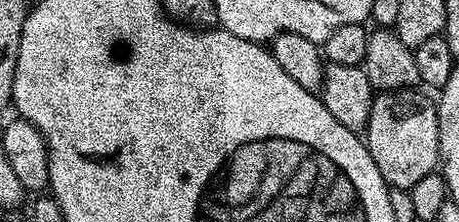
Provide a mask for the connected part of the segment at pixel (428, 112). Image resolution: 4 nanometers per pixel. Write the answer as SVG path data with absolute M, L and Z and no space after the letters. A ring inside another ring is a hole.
M410 89L378 94L373 101L369 123L363 132L363 142L381 176L390 187L404 191L415 186L422 177L434 174L441 158L436 102L419 92Z

